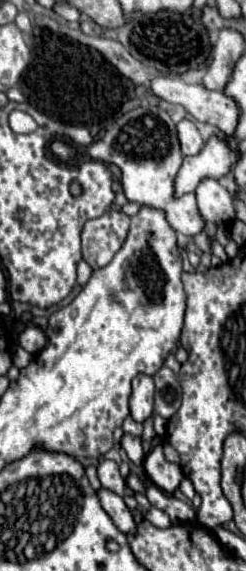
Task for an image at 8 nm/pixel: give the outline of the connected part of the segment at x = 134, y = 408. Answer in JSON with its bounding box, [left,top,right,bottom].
[129,374,155,424]

